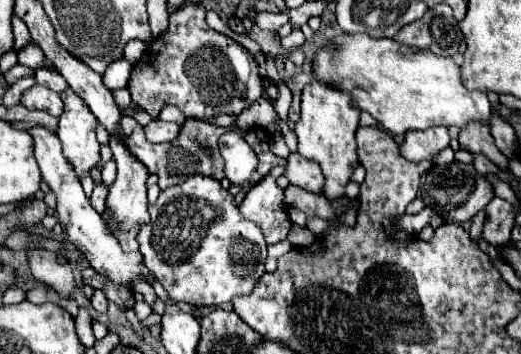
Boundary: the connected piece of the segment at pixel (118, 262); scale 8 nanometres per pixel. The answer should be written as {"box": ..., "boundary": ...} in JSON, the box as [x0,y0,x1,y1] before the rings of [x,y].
{"box":[30,127,154,287],"boundary":[[[34,127],[34,129],[30,129],[30,135],[34,137],[34,155],[36,155],[38,167],[42,171],[42,179],[50,185],[50,189],[58,197],[56,213],[58,213],[58,221],[66,229],[68,241],[72,245],[76,245],[80,251],[84,251],[90,267],[98,275],[102,275],[102,277],[106,277],[110,281],[116,281],[116,285],[128,287],[130,283],[136,283],[136,281],[148,281],[152,285],[154,277],[152,277],[152,273],[148,273],[148,269],[144,265],[144,257],[140,257],[140,251],[132,251],[132,253],[122,251],[116,237],[112,233],[108,233],[102,217],[88,203],[88,197],[84,195],[82,185],[80,185],[72,165],[62,155],[60,139],[56,137],[56,133],[52,133],[52,131],[44,129],[44,127]]]}

